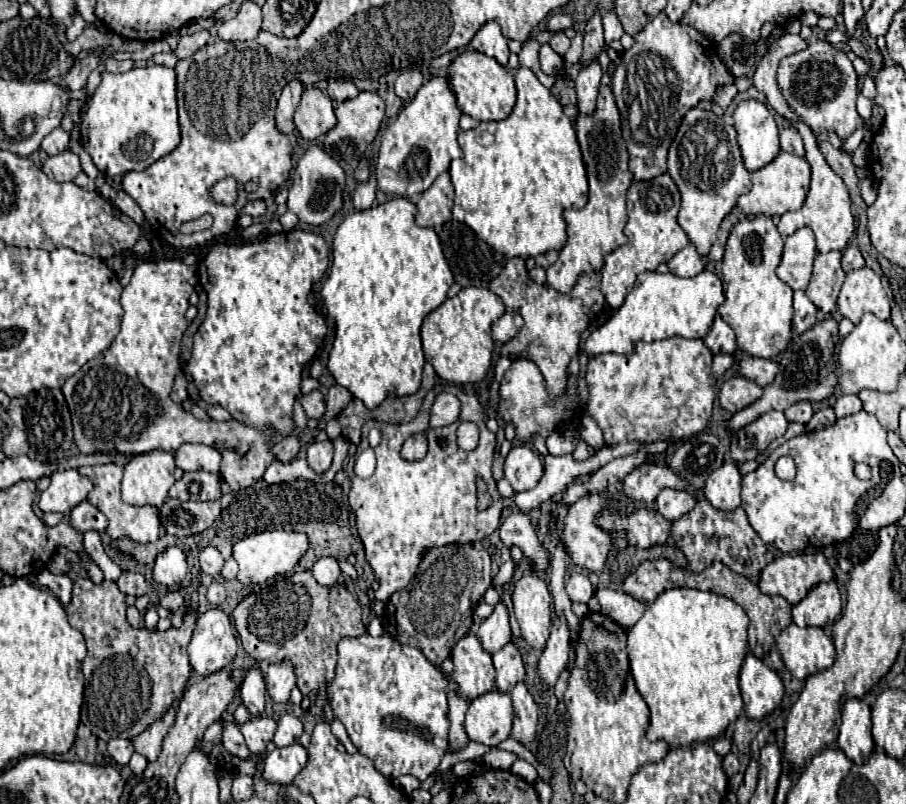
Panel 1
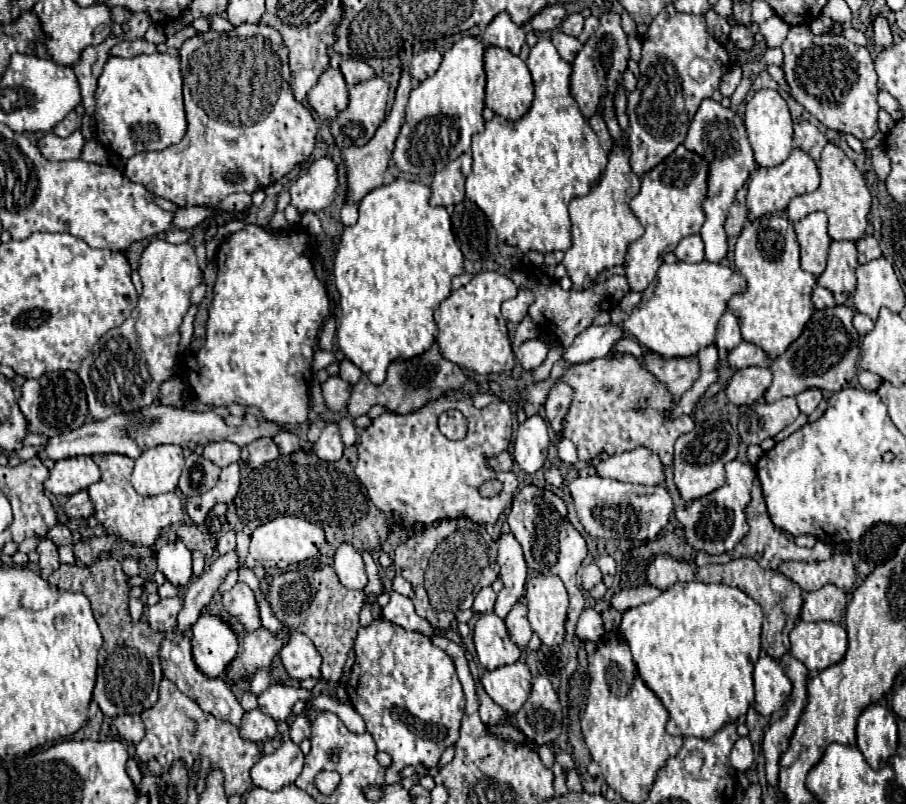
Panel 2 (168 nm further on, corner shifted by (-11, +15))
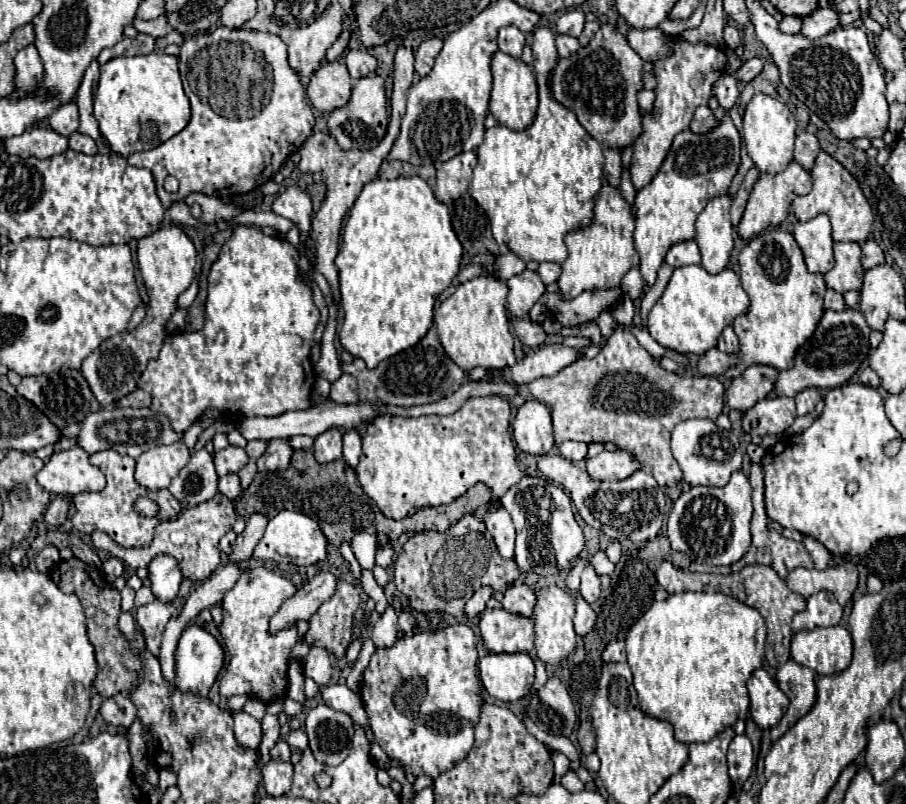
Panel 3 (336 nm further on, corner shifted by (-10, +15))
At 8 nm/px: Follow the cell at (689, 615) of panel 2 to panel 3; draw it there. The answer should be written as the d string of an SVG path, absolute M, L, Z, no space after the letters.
M675 593L665 601L653 601L645 615L627 631L625 643L627 663L633 673L641 709L651 717L669 721L677 741L685 745L707 743L725 727L733 727L739 717L744 721L750 717L745 683L751 673L761 667L765 647L765 621L757 609L723 593Z

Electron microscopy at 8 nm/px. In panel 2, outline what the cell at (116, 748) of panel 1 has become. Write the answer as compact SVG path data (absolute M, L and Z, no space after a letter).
M116 715L114 725L126 741L138 743L144 737L144 723L142 723L140 715Z

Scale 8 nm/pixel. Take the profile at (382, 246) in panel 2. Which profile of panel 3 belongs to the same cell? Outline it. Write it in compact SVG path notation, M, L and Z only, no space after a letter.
M397 177L397 179L373 179L371 183L367 183L363 187L363 191L359 193L353 209L349 211L349 219L345 223L345 229L343 229L343 243L341 243L341 249L339 249L339 255L335 259L335 265L339 269L339 285L341 285L341 305L343 305L343 311L345 311L345 317L343 317L343 325L341 325L341 331L339 331L339 341L343 345L345 351L349 351L353 357L359 357L365 361L365 365L369 369L375 369L381 361L417 345L425 335L427 331L431 329L433 325L433 307L435 307L435 301L439 297L439 293L443 293L451 283L453 279L457 277L459 273L459 267L461 267L461 255L463 255L463 247L451 227L451 217L449 217L449 211L443 203L439 203L431 191L431 187L421 179L421 177Z

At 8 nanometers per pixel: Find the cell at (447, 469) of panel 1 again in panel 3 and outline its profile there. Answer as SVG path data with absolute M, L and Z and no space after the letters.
M489 395L467 399L467 403L459 411L445 417L425 415L411 419L381 415L373 419L367 425L367 433L363 435L363 455L359 457L359 465L355 467L365 495L375 501L383 515L395 519L407 517L423 507L449 505L465 495L465 491L475 483L485 483L491 489L493 497L499 501L503 493L507 493L507 489L523 477L517 467L517 453L509 435L509 415L509 401L499 395Z

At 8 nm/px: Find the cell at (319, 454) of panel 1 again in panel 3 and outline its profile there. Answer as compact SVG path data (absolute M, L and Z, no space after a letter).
M331 427L319 437L315 437L313 453L319 463L331 463L341 457L341 435L343 435L343 429Z

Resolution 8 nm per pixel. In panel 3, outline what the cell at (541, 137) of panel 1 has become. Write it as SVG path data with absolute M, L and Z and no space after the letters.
M537 27L533 33L533 69L539 85L539 109L535 121L523 129L513 131L505 125L495 125L485 131L485 141L477 149L477 167L469 185L471 197L481 205L489 217L493 237L499 245L507 245L523 261L553 261L563 263L567 257L565 233L591 223L593 197L601 189L603 175L603 149L601 145L579 125L575 113L565 105L559 105L551 97L551 73L559 61L555 49L555 35L547 27Z

